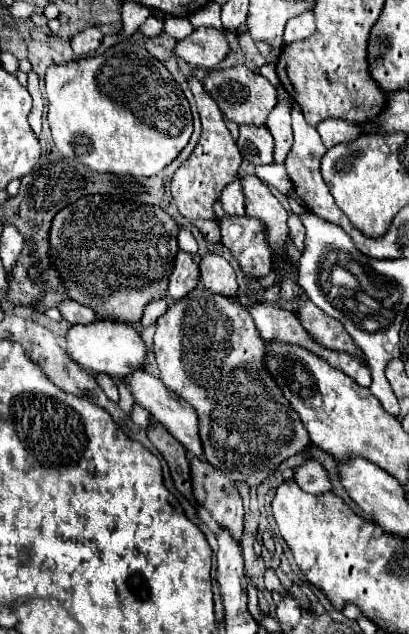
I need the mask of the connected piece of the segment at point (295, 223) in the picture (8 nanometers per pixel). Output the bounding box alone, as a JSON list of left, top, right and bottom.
[288,214,304,252]

